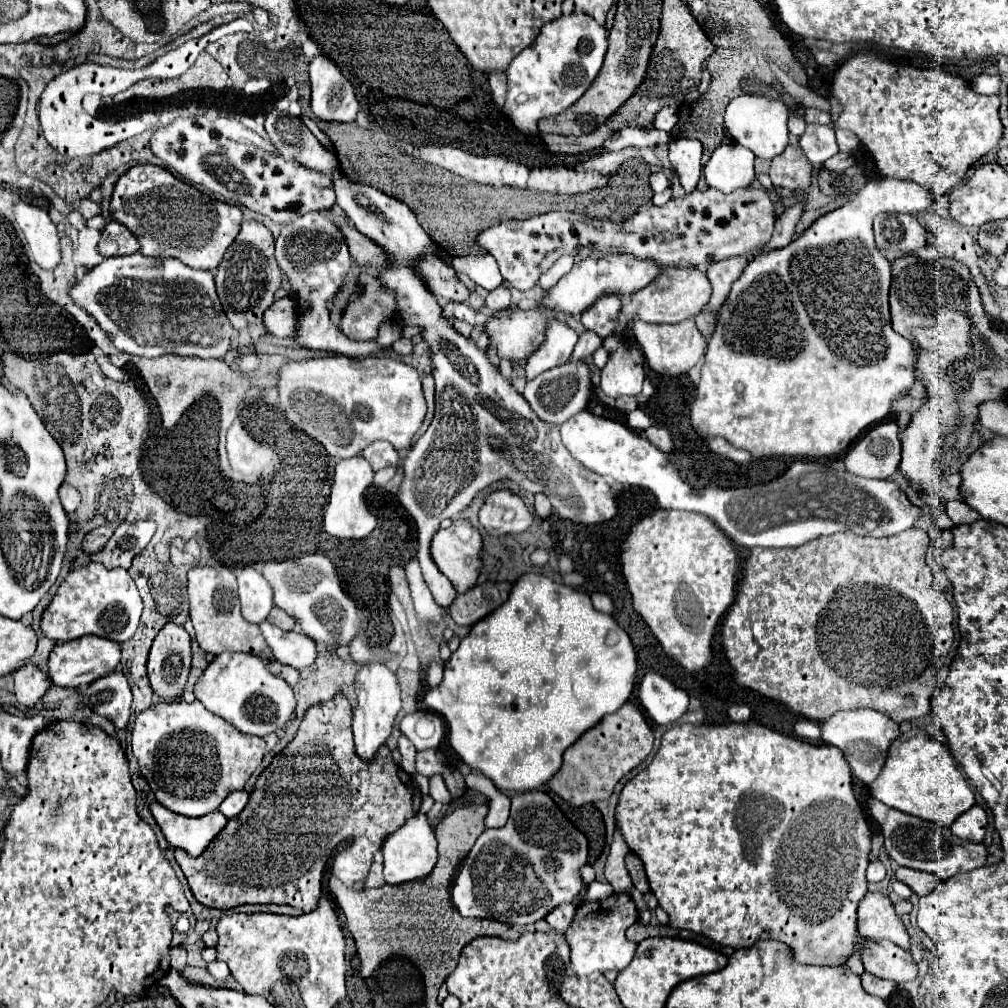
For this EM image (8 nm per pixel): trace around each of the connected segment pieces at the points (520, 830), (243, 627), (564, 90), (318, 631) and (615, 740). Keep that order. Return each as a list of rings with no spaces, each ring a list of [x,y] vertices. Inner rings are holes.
[[[531,790],[513,796],[509,824],[495,830],[485,830],[471,852],[467,854],[451,900],[461,916],[497,918],[505,924],[533,924],[553,906],[573,902],[583,890],[579,868],[587,864],[589,842],[557,808],[549,794]],[[527,862],[539,882],[527,882]]]
[[[195,566],[187,572],[187,594],[189,594],[189,618],[195,628],[195,638],[203,652],[207,654],[221,654],[221,652],[249,652],[259,656],[263,664],[269,668],[271,674],[283,678],[289,686],[299,682],[299,672],[291,666],[277,664],[273,658],[267,642],[257,624],[245,622],[239,612],[239,598],[237,598],[237,580],[225,566]]]
[[[587,14],[559,16],[543,26],[533,46],[527,46],[507,68],[507,100],[503,112],[523,134],[537,134],[537,122],[573,106],[591,86],[607,52],[607,30]]]
[[[307,554],[297,560],[265,562],[263,576],[273,588],[273,602],[295,618],[303,634],[315,642],[323,642],[327,650],[345,648],[359,632],[359,610],[355,602],[341,590],[339,576],[329,558],[321,554]]]
[[[625,702],[617,712],[607,714],[599,724],[589,728],[563,754],[563,766],[549,780],[549,788],[571,806],[607,800],[613,794],[615,784],[651,754],[653,740],[653,730],[647,724],[641,708],[633,702]]]

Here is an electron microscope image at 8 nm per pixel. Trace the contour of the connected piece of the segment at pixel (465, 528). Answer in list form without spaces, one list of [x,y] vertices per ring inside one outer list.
[[[455,520],[453,526],[441,528],[433,536],[433,540],[431,540],[431,556],[433,556],[433,562],[449,578],[449,582],[453,584],[453,588],[459,594],[461,592],[467,592],[471,586],[475,586],[477,574],[481,570],[479,552],[481,552],[481,536],[479,536],[477,528],[471,526],[469,520]]]

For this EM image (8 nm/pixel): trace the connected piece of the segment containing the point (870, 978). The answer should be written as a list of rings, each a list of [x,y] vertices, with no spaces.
[[[865,972],[861,976],[861,980],[863,980],[865,992],[869,992],[871,996],[877,996],[877,998],[883,998],[883,1000],[889,998],[891,992],[895,990],[895,984],[891,980],[881,980],[881,978],[877,978],[877,976],[869,974],[869,972]]]

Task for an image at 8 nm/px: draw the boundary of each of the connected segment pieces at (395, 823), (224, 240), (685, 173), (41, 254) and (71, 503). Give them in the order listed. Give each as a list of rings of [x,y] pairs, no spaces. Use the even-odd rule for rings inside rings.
[[[337,692],[325,704],[309,706],[305,712],[297,736],[271,760],[271,764],[259,774],[245,810],[227,822],[227,826],[217,834],[205,852],[197,858],[185,854],[185,850],[175,850],[175,860],[181,866],[189,888],[197,902],[209,908],[231,910],[241,904],[289,904],[301,912],[311,912],[317,904],[305,904],[305,838],[307,828],[331,828],[337,838],[349,838],[351,844],[335,856],[335,876],[345,884],[353,886],[367,878],[373,854],[381,848],[383,840],[399,830],[411,816],[419,812],[421,792],[413,776],[405,774],[391,756],[387,746],[381,748],[379,760],[369,766],[357,758],[353,750],[351,726],[351,704],[345,694]]]
[[[137,164],[129,168],[123,176],[119,176],[113,186],[109,214],[115,222],[127,226],[133,232],[133,236],[139,240],[139,252],[143,256],[153,256],[157,260],[177,258],[183,264],[193,266],[195,270],[215,270],[243,222],[243,212],[237,206],[217,202],[215,198],[201,194],[197,188],[177,180],[169,170],[153,164]]]
[[[673,138],[669,142],[669,160],[679,176],[683,190],[695,190],[701,174],[701,144],[697,140]]]
[[[17,202],[13,206],[13,214],[25,234],[29,258],[43,268],[55,268],[61,260],[59,234],[47,210]]]
[[[63,484],[63,486],[59,488],[59,500],[61,500],[61,504],[63,504],[63,510],[65,510],[69,516],[73,516],[73,512],[77,510],[77,506],[79,506],[79,502],[81,502],[81,496],[79,496],[79,492],[77,492],[73,486]]]

